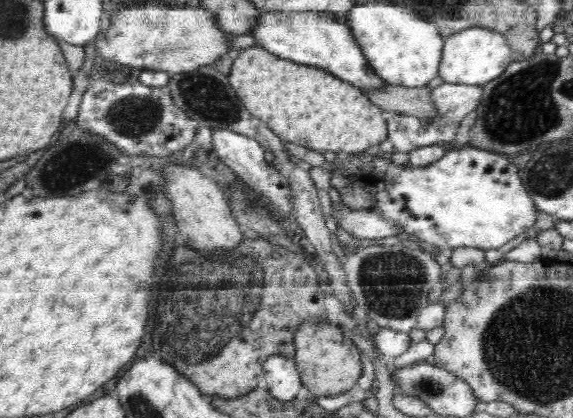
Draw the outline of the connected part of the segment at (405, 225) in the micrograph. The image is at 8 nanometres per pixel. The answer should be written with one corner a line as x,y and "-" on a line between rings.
470,146
452,149
438,161
424,167
395,165
390,157
385,158
381,154
342,154
338,161
328,162
324,166
330,169
333,176
342,172
346,184
352,183
354,187
362,187
368,191
374,201
371,209
376,210
388,221
397,221
401,231
410,235
410,239
440,249
498,249
508,240
535,225
538,209
521,182
519,169
512,164
511,157
507,155

